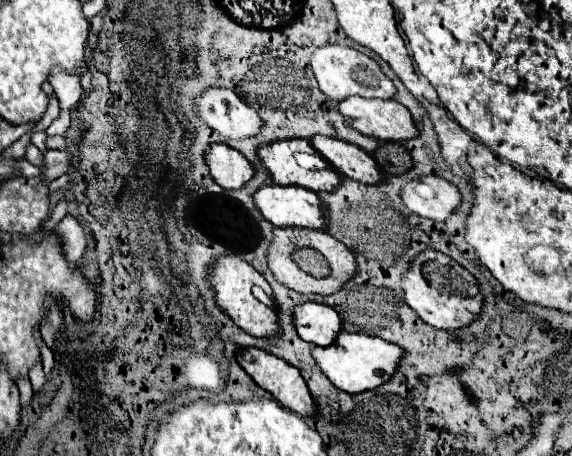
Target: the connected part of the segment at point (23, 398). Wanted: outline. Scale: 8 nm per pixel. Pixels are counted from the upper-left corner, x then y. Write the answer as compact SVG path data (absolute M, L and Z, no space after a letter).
M20 379L18 381L18 391L20 391L20 403L22 407L28 407L30 405L30 399L32 399L32 385L28 379Z

